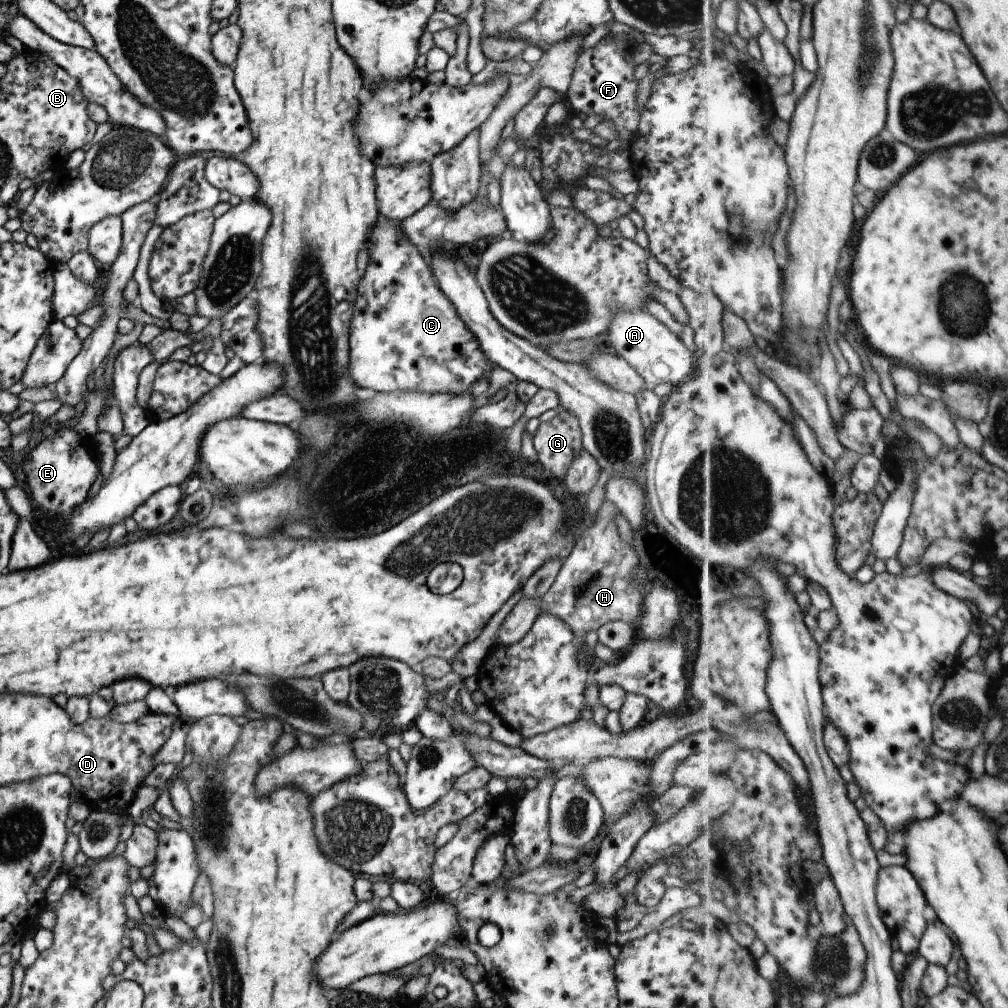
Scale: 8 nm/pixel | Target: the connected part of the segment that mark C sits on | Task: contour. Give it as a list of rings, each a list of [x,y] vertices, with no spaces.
[[[376,222],[365,249],[369,263],[357,288],[348,337],[348,374],[358,391],[460,393],[482,374],[488,378],[496,366],[486,360],[398,226],[381,228]]]

